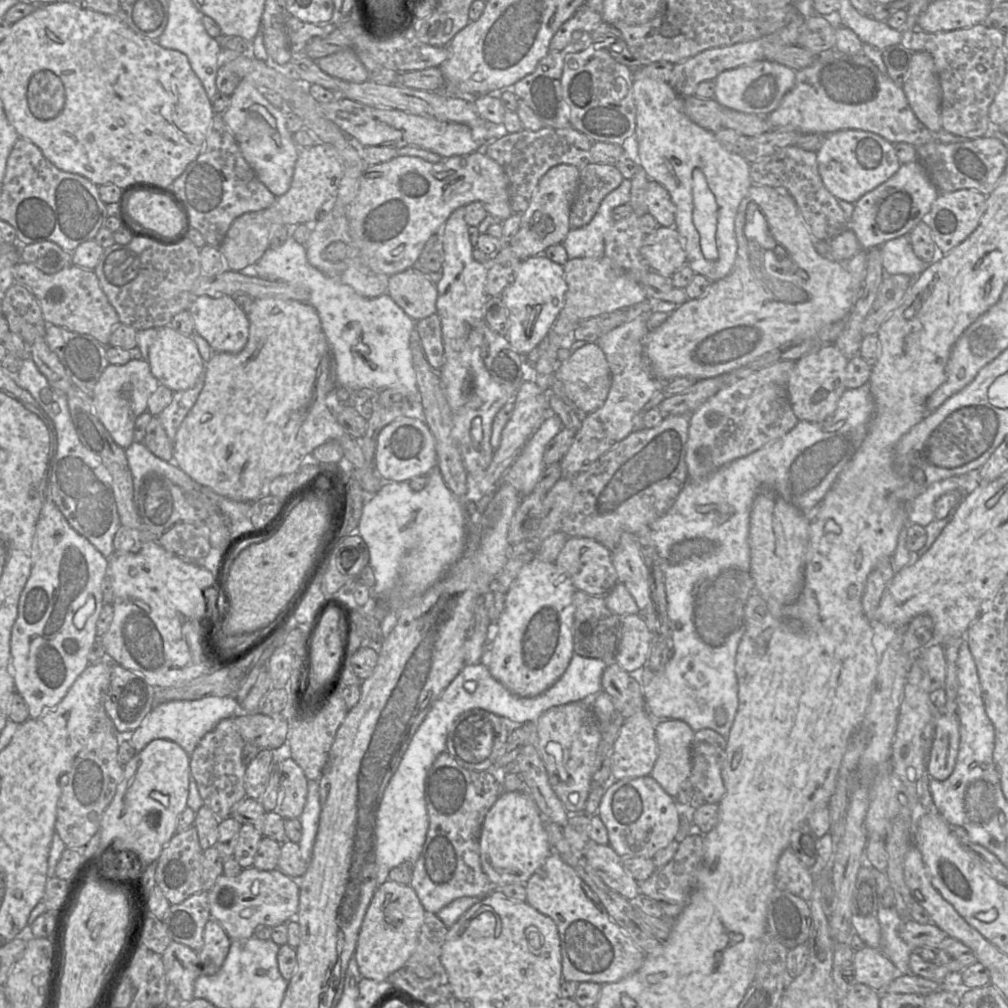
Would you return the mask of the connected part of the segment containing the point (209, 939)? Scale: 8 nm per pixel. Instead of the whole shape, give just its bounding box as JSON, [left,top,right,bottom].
[196,918,231,975]

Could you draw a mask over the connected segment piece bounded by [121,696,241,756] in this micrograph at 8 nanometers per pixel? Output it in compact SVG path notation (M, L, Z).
M234 696L168 701L154 706L133 733L121 736L127 737L136 753L155 739L165 739L177 743L191 756L205 734L212 731L221 720L233 718L240 712L240 704Z

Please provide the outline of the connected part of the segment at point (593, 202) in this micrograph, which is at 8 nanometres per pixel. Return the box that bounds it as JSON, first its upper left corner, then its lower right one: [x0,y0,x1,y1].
[569,164,623,229]

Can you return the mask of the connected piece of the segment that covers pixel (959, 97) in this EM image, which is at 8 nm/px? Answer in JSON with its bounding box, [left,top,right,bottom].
[907,23,1005,138]

